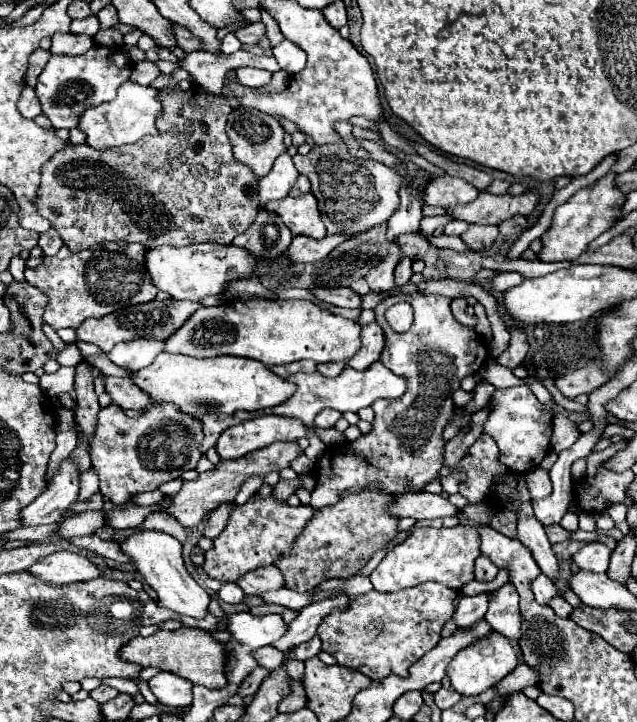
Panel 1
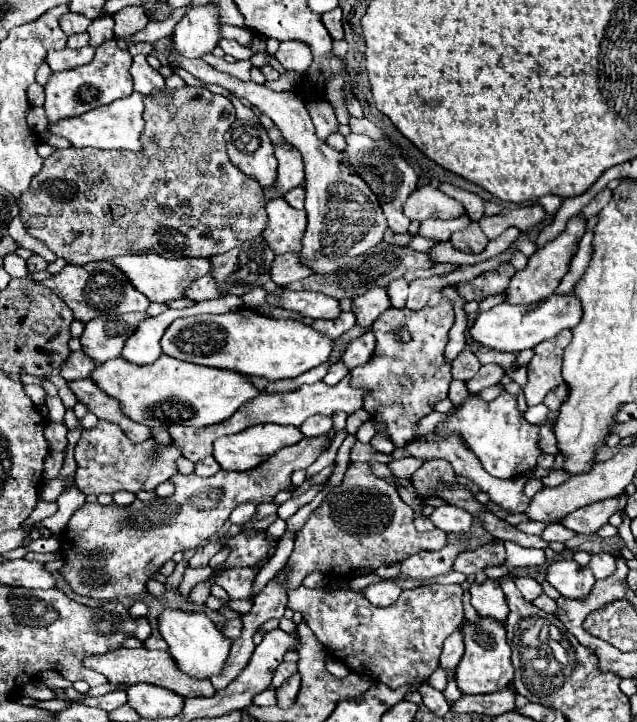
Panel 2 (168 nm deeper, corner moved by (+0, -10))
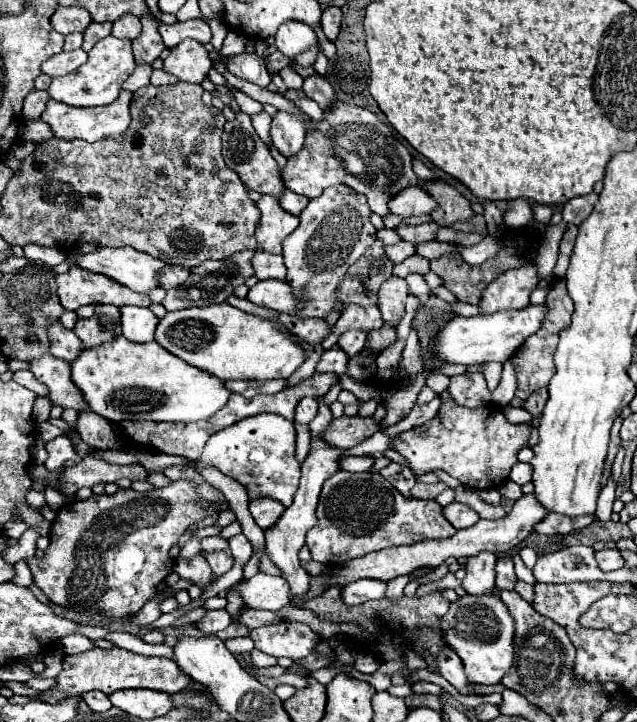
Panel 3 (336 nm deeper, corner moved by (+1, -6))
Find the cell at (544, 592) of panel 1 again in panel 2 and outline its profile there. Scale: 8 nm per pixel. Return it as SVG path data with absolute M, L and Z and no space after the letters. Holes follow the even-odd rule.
M516 576L516 584L518 584L520 594L522 594L528 602L532 602L536 596L542 594L540 584L538 584L534 578L530 578L530 576Z

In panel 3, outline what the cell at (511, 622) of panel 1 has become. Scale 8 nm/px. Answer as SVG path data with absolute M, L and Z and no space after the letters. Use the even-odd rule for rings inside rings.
M481 552L473 558L469 558L465 570L467 576L461 582L463 588L467 590L467 594L473 596L483 596L495 590L495 564L497 564L497 556L493 556L491 552Z

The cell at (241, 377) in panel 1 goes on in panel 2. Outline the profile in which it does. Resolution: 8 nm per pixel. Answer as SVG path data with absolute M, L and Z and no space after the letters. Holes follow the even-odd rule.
M162 354L156 364L136 366L126 362L122 356L100 364L90 374L94 384L118 400L122 412L146 426L170 426L170 424L186 424L186 426L210 426L228 420L242 404L252 400L258 390L250 384L250 380L238 372L196 366L190 362L176 360L172 356Z

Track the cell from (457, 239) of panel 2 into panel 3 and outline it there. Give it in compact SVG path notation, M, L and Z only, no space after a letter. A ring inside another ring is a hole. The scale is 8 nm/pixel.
M435 180L435 182L423 182L423 188L427 188L429 194L435 196L437 200L437 210L433 210L431 218L439 224L439 226L453 226L455 222L463 222L463 220L471 220L475 216L475 212L471 210L471 202L459 194L451 184L443 182L443 180Z

